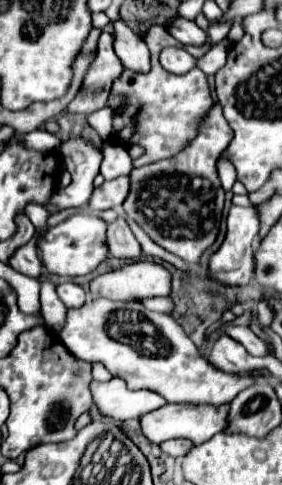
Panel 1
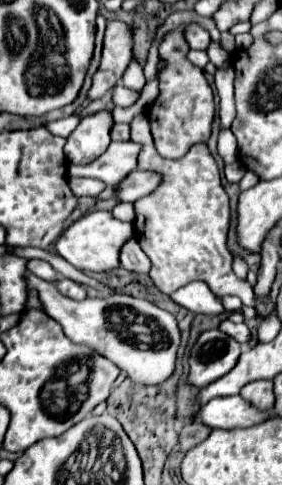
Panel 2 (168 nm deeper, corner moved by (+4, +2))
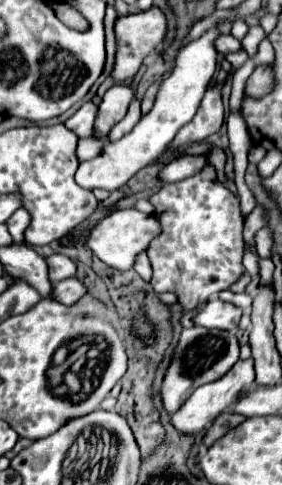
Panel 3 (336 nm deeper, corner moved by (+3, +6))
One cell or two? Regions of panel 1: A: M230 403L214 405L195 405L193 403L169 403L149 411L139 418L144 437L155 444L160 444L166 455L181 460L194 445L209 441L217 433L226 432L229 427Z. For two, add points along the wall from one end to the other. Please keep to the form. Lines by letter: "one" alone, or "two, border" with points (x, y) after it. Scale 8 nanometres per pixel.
A: two, border (160, 444), (168, 438), (177, 437), (186, 438), (194, 444)

